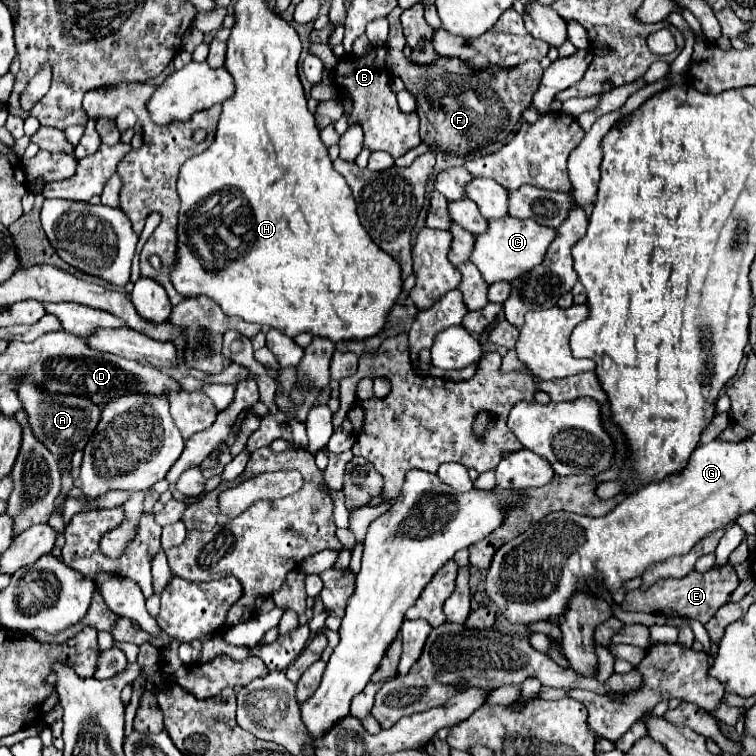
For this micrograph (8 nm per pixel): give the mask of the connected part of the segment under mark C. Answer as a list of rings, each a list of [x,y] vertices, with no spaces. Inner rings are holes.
[[[511,216],[487,220],[487,230],[475,236],[471,262],[479,268],[487,284],[501,282],[501,280],[509,282],[509,280],[515,280],[515,276],[531,270],[535,264],[543,260],[553,236],[555,236],[553,228],[543,228],[541,224],[535,224],[535,220],[519,220]]]

